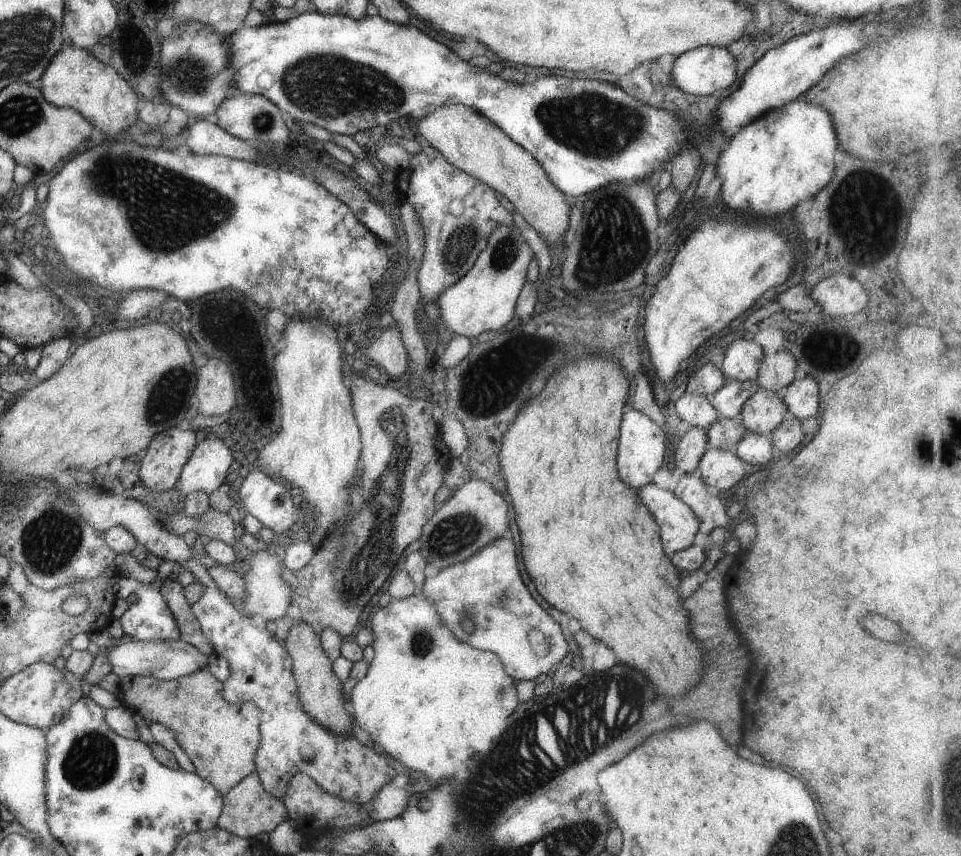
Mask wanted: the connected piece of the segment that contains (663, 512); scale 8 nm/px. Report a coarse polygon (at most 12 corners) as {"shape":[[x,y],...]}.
{"shape":[[653,483],[640,501],[659,527],[667,557],[692,544],[691,508]]}

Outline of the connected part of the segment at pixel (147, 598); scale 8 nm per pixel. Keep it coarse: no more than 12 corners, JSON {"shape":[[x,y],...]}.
{"shape":[[121,577],[112,596],[135,602],[118,618],[131,640],[171,641],[179,629],[160,580]]}

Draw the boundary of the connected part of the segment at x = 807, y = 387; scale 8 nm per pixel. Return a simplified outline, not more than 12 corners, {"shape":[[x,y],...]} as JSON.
{"shape":[[805,375],[790,382],[782,401],[788,415],[815,417],[819,388]]}

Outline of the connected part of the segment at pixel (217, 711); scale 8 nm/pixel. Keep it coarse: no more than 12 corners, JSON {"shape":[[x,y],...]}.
{"shape":[[203,668],[123,677],[127,708],[171,730],[223,796],[256,772],[255,705]]}

